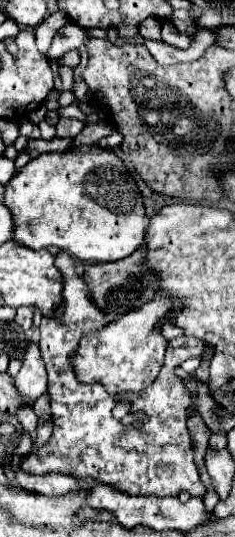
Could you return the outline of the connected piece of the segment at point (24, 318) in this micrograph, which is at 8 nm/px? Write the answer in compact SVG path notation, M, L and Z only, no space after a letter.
M22 306L18 308L18 312L16 312L16 323L22 326L22 330L30 330L33 325L33 314L34 308L28 306Z

